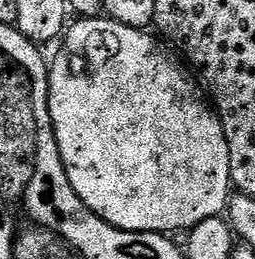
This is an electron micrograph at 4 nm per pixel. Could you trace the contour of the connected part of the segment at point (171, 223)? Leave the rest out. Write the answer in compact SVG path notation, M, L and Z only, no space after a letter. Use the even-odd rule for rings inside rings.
M79 17L66 28L61 39L63 48L60 49L55 63L53 59L49 67L47 76L49 117L51 118L51 127L55 130L57 149L61 153L61 161L69 177L69 185L73 185L77 197L81 197L83 204L97 218L104 219L116 231L158 231L160 233L182 231L182 233L187 233L207 218L222 216L226 212L227 204L233 194L231 170L229 169L229 145L225 141L221 121L209 106L208 100L201 94L200 88L194 82L191 84L187 80L188 72L182 66L179 68L159 48L158 42L160 43L160 40L154 34L119 24L117 20L108 17L93 19Z

